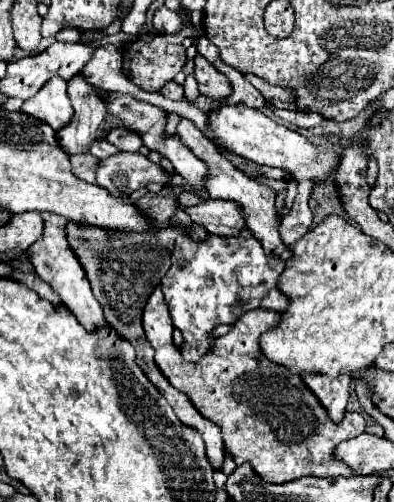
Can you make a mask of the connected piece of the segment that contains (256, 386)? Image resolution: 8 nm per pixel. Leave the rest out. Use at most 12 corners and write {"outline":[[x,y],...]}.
{"outline":[[160,285],[144,333],[172,387],[268,483],[352,477],[332,457],[364,417],[310,421],[300,375],[258,345],[252,309],[190,363]]}

